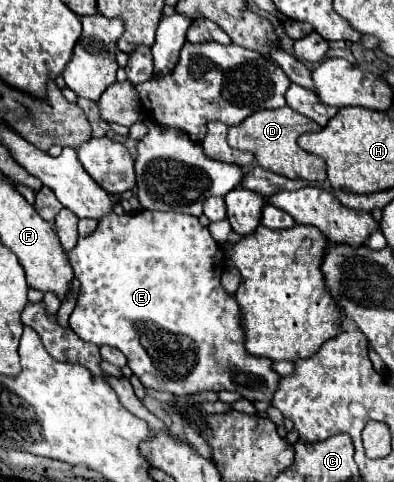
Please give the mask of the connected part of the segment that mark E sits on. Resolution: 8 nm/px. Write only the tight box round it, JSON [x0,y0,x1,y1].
[69,211,279,403]

